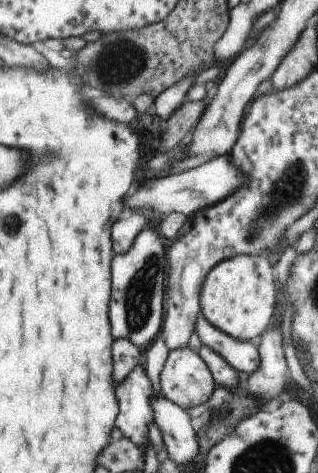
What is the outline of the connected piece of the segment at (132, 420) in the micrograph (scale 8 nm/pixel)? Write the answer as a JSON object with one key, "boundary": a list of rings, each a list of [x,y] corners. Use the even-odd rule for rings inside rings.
{"boundary":[[[144,359],[119,384],[117,398],[120,402],[117,426],[123,436],[144,449],[149,424],[154,422],[153,384],[145,372]]]}

